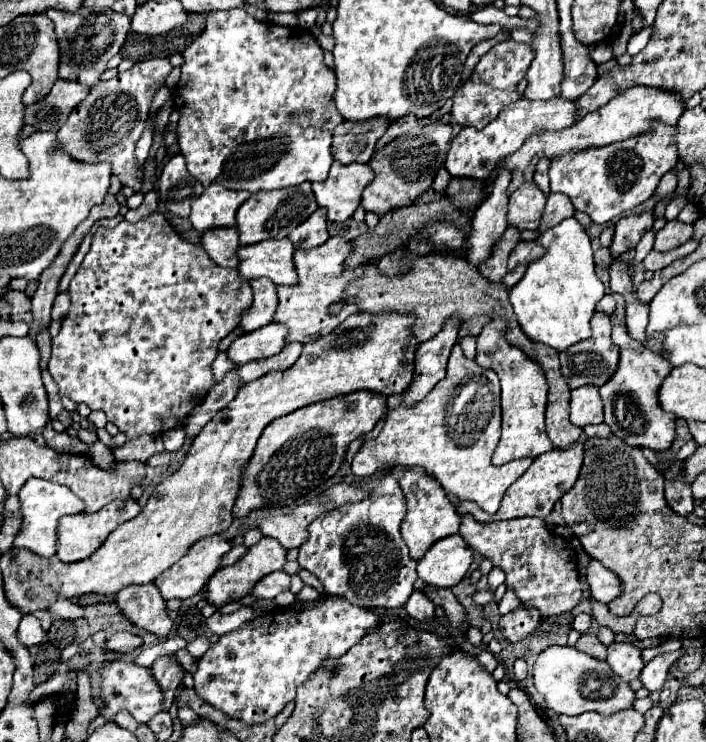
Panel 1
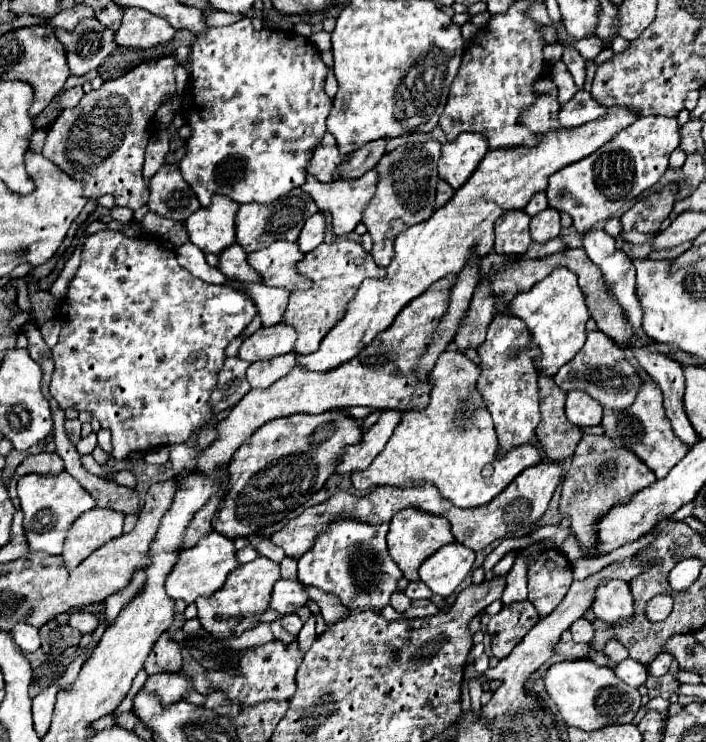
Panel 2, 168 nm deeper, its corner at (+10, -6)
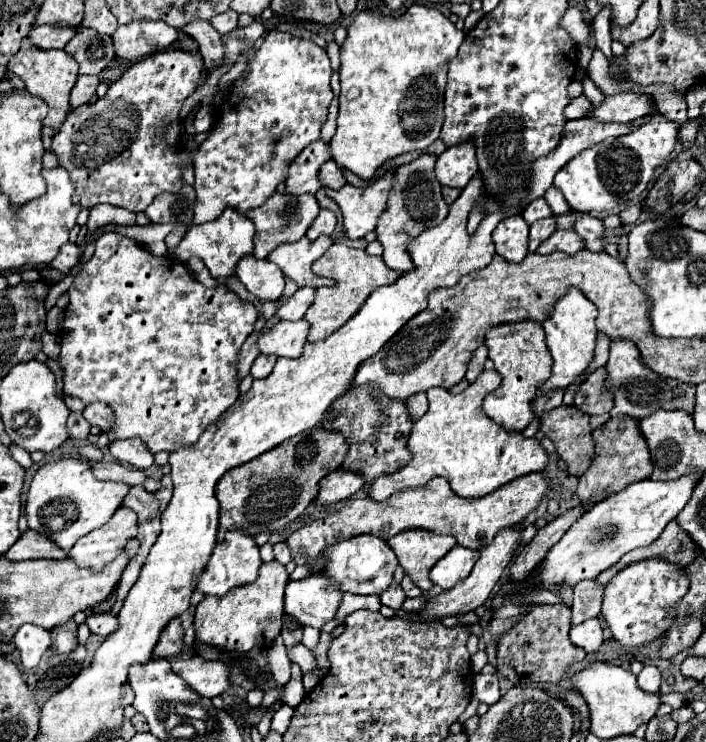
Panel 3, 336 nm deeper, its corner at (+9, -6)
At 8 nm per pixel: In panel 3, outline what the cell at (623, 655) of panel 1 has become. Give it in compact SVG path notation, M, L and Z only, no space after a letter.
M645 665L643 671L637 675L637 683L643 691L657 693L661 687L661 671L655 665Z

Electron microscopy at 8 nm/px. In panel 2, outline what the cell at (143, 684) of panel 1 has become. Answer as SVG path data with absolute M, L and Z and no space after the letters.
M184 673L152 675L144 683L144 691L150 691L150 695L158 695L162 707L170 707L172 703L180 701L188 687L192 687L192 681Z

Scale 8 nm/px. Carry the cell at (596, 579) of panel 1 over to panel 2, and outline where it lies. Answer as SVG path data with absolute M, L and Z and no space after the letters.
M618 579L602 583L596 589L596 599L592 603L592 611L598 619L606 621L608 625L614 625L616 621L620 621L624 617L632 617L634 607L632 607L632 595L630 595L628 583L618 581Z

